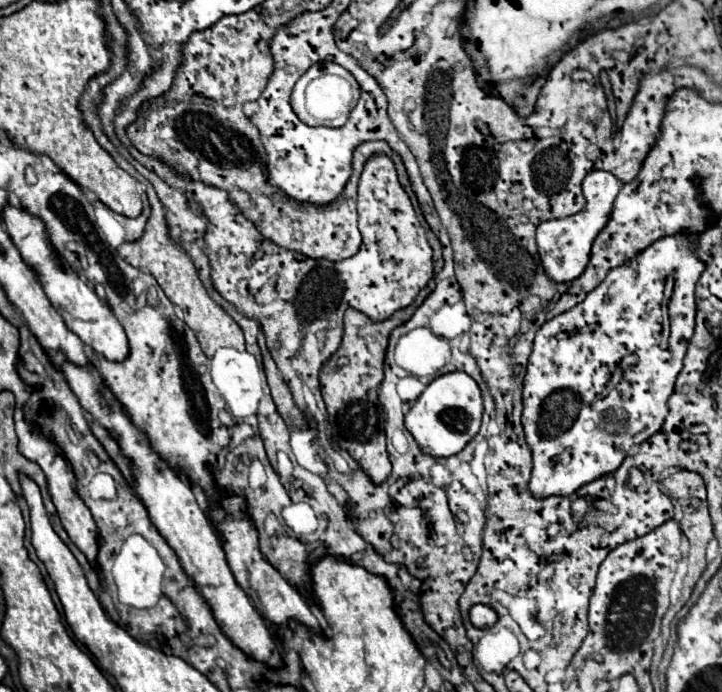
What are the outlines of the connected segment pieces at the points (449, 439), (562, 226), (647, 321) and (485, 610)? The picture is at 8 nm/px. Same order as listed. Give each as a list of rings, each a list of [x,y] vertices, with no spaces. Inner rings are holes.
[[[453,371],[433,379],[417,403],[405,415],[405,427],[415,441],[429,449],[433,457],[457,455],[479,431],[483,415],[483,399],[477,383],[463,371]]]
[[[591,171],[583,179],[583,195],[587,199],[587,209],[563,219],[543,221],[537,227],[537,247],[539,257],[545,267],[545,273],[555,279],[577,279],[589,261],[589,251],[595,235],[605,227],[605,221],[611,213],[611,205],[617,197],[617,177],[607,171]]]
[[[695,233],[657,239],[629,263],[611,269],[589,297],[565,311],[565,315],[575,315],[573,321],[557,315],[537,331],[523,383],[523,429],[533,451],[529,491],[535,497],[571,495],[585,483],[613,473],[633,445],[643,443],[661,429],[669,411],[667,401],[695,331],[695,283],[705,271],[705,263],[697,255],[697,239]],[[593,325],[597,327],[599,347],[587,347],[587,327],[593,329]],[[565,327],[573,327],[575,333],[565,331]],[[615,375],[621,379],[617,381]]]
[[[489,605],[471,607],[469,617],[471,617],[471,623],[479,629],[487,629],[487,627],[493,627],[497,623],[497,613]]]

